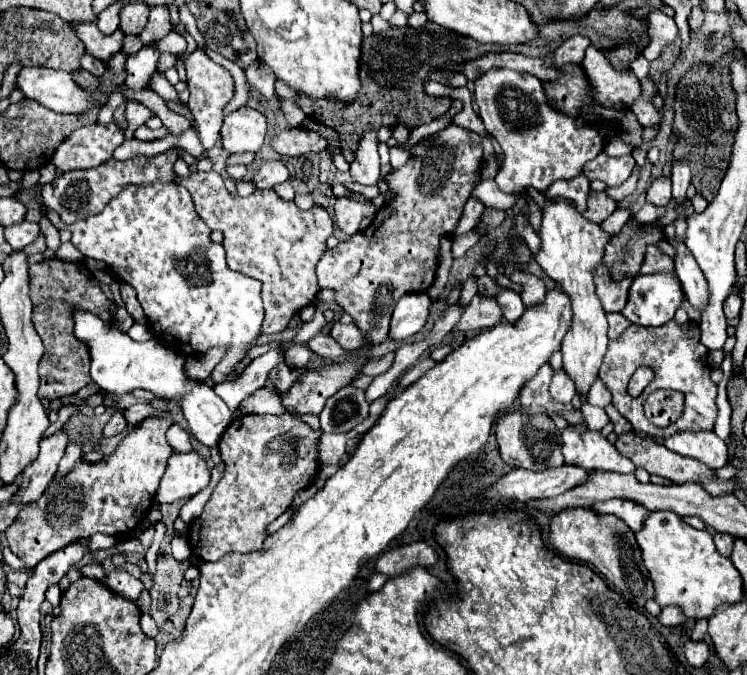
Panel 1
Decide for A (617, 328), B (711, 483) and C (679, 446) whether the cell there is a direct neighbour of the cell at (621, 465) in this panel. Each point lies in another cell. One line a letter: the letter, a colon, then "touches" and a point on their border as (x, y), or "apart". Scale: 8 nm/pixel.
A: apart
B: touches (625, 456)
C: apart

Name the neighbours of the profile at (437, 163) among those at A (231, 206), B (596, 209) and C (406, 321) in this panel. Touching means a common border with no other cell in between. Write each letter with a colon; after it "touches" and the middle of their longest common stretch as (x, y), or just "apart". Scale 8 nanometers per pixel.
A: touches (315, 269)
B: apart
C: touches (396, 303)

